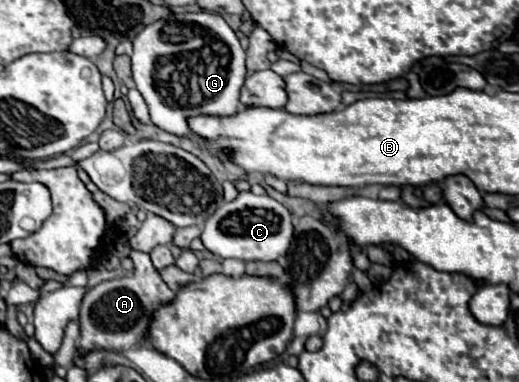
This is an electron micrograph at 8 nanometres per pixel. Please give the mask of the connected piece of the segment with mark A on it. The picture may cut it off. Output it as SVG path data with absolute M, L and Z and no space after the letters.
M132 251L134 273L130 277L102 281L100 285L92 287L84 295L84 305L80 305L80 347L82 351L90 351L94 347L102 349L128 349L128 347L142 347L142 335L146 331L146 323L154 311L162 303L174 299L174 293L166 287L158 271L154 269L150 255Z

